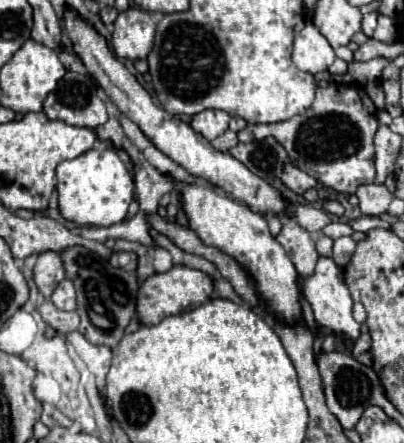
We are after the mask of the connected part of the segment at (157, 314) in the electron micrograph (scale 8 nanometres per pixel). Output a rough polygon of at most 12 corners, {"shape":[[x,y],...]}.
{"shape":[[188,266],[152,274],[138,290],[140,324],[204,304],[212,278]]}

